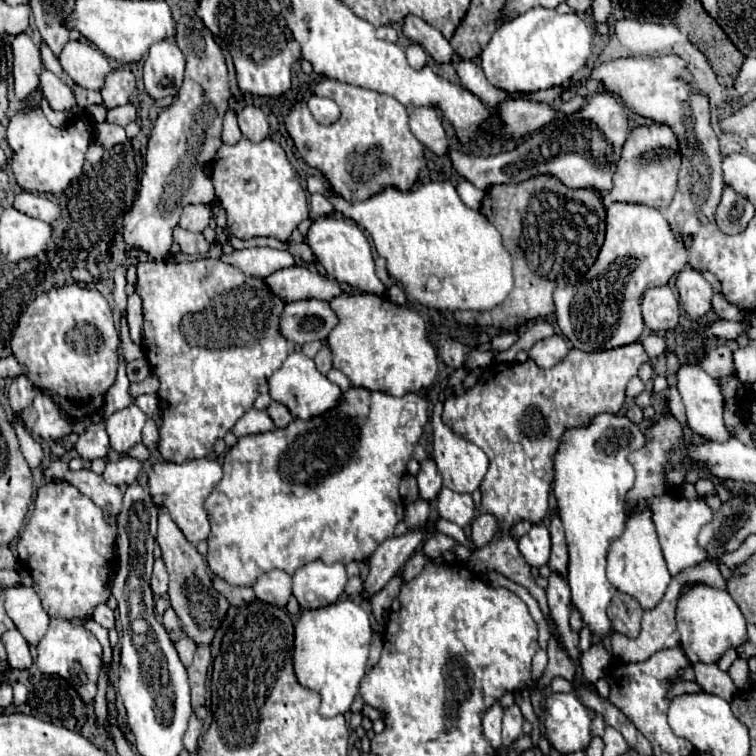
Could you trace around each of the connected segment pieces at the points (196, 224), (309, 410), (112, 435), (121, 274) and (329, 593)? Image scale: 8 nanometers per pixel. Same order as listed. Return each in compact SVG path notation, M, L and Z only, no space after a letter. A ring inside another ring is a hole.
M205 204L185 206L179 226L191 232L203 232L209 226L209 220L211 220L211 208L207 208Z
M293 352L291 356L287 356L285 364L271 374L269 394L275 402L285 404L289 408L289 412L293 414L293 418L311 420L315 416L321 416L329 410L333 410L335 406L339 406L345 392L337 384L329 382L329 378L317 370L313 358L305 356L303 352Z
M135 404L113 412L105 420L105 430L109 434L111 448L117 452L127 452L135 444L139 444L145 422L147 422L147 416Z
M117 266L115 268L115 306L121 310L121 314L125 314L127 308L127 294L125 294L125 266Z
M319 560L305 564L293 576L293 596L303 610L333 604L347 584L343 564L323 564Z

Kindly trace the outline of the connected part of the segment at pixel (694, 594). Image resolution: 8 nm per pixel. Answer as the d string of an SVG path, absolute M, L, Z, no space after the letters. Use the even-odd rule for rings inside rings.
M697 584L681 594L677 602L677 630L681 634L681 648L691 664L717 664L729 648L739 648L747 642L747 620L741 608L725 590Z

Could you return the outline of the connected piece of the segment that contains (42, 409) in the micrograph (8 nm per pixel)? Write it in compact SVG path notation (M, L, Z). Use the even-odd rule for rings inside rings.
M39 394L33 404L21 412L21 420L31 434L41 436L43 440L57 440L73 430L71 420L63 420L55 402L43 394Z

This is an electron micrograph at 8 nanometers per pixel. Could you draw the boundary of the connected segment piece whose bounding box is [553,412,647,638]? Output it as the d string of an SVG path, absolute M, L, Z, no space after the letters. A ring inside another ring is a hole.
M595 414L585 426L571 426L559 438L559 446L553 454L553 494L557 500L557 512L565 528L565 538L569 546L569 574L567 582L571 588L571 602L581 612L585 626L591 628L593 636L601 638L611 630L611 620L607 618L607 606L615 594L615 586L605 576L605 558L609 542L621 536L625 524L627 492L635 484L635 468L629 462L629 454L647 444L645 432L631 422L625 414Z

